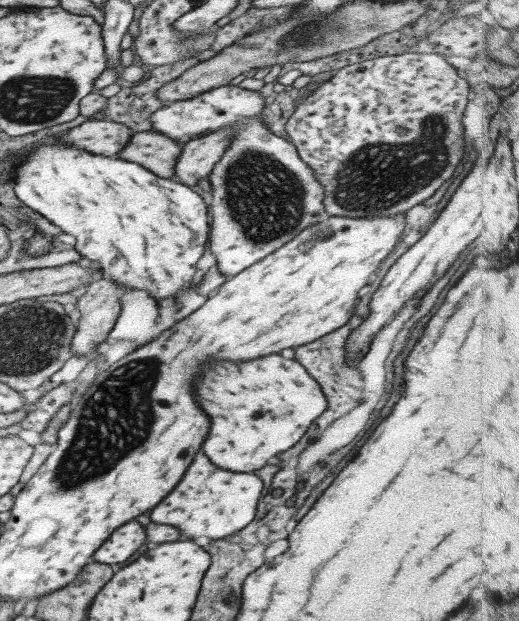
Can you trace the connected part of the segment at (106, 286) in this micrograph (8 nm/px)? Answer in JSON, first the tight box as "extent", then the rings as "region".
{"extent":[70,277,126,356],"region":[[[105,277],[89,284],[85,297],[76,300],[75,308],[80,317],[70,340],[73,356],[95,353],[95,345],[106,338],[115,324],[119,314],[119,297],[126,289]]]}

